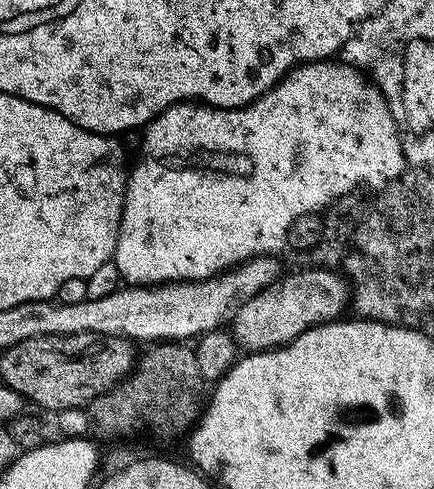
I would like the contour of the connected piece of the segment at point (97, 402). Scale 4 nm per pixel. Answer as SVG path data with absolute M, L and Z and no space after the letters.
M160 341L149 347L128 378L88 404L88 418L98 434L120 439L145 427L152 435L180 435L196 426L206 403L206 380L198 373L195 350L184 341Z

